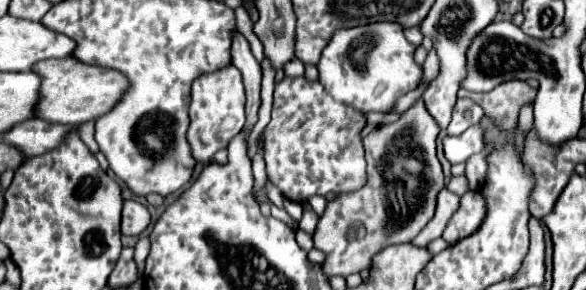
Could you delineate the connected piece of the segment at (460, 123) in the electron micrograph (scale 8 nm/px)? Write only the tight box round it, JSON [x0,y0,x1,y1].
[448,98,484,134]

